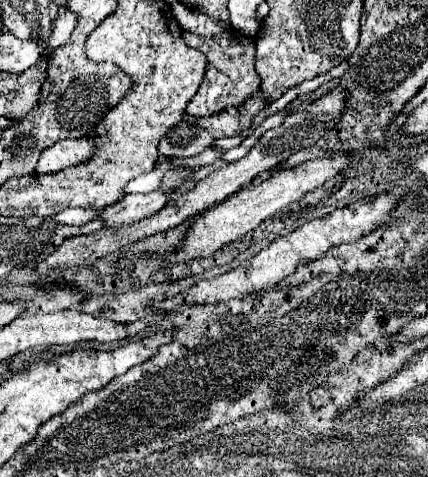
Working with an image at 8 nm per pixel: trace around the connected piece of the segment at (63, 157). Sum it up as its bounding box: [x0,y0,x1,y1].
[37,138,95,174]

